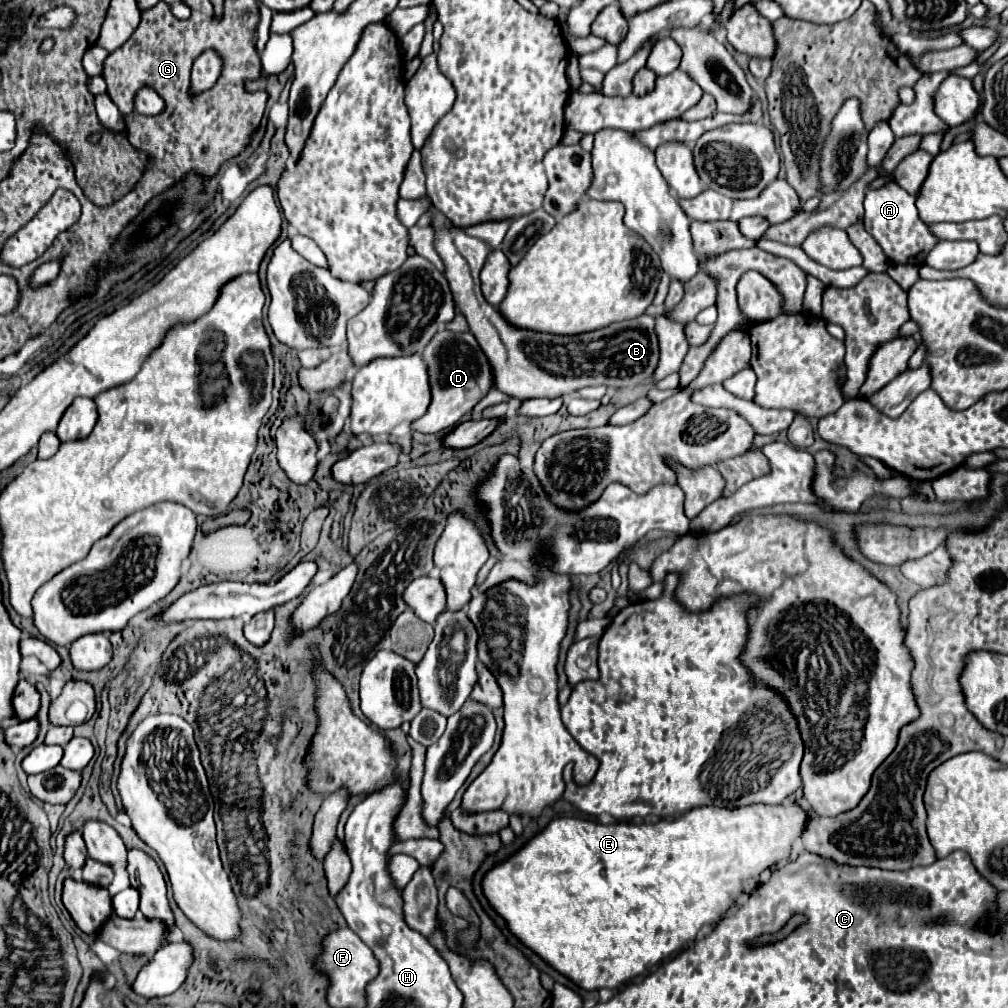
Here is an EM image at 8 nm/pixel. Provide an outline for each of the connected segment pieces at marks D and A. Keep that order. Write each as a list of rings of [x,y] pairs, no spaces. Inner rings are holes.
[[[438,330],[430,344],[424,348],[422,358],[428,366],[430,380],[430,406],[428,412],[414,420],[410,428],[422,434],[436,434],[454,426],[462,416],[466,416],[474,404],[478,404],[492,390],[492,372],[486,364],[486,356],[470,332],[450,332]]]
[[[890,182],[878,190],[868,190],[864,200],[864,228],[868,234],[872,234],[874,226],[874,240],[882,246],[884,254],[892,264],[924,264],[926,252],[938,242],[934,236],[930,236],[930,230],[920,220],[915,205],[916,198],[906,190],[902,190],[896,182]]]

